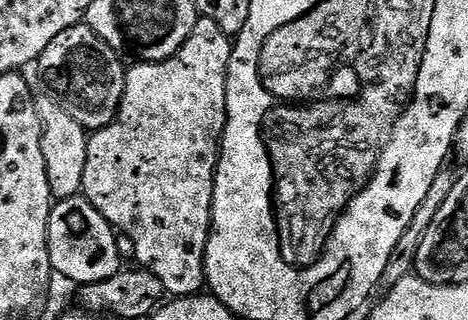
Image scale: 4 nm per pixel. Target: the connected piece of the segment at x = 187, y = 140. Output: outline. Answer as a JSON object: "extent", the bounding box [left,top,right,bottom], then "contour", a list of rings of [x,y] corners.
{"extent":[81,16,234,298],"contour":[[[199,16],[194,25],[192,35],[172,55],[163,61],[152,61],[149,63],[134,63],[127,68],[126,86],[122,96],[122,105],[118,109],[118,116],[108,127],[97,130],[90,137],[88,143],[88,163],[84,163],[84,183],[82,184],[81,196],[104,215],[104,219],[113,225],[119,234],[128,236],[134,240],[134,257],[139,266],[147,273],[156,275],[160,283],[166,288],[171,298],[192,297],[203,292],[206,285],[206,248],[210,238],[210,220],[212,219],[212,199],[214,198],[214,172],[218,166],[218,151],[222,144],[222,132],[226,126],[226,76],[230,66],[230,56],[234,46],[231,34],[226,33],[212,19]]]}

